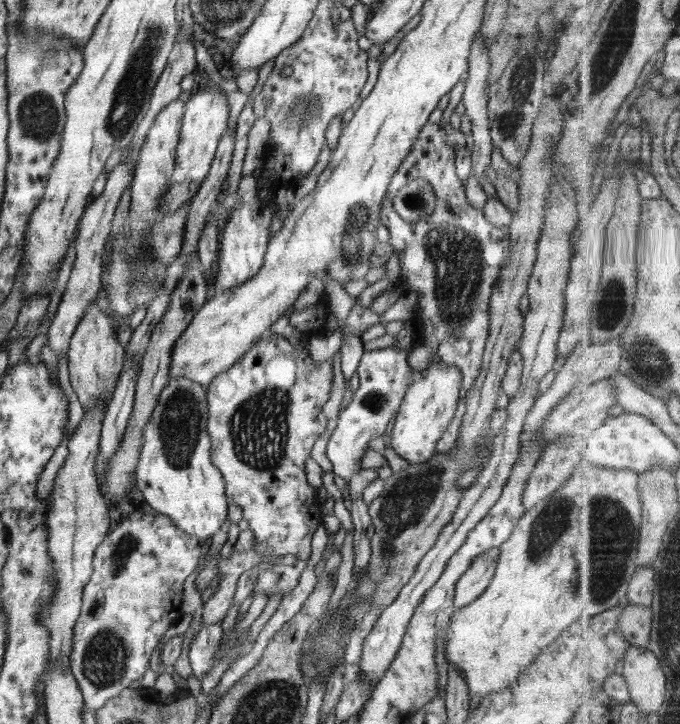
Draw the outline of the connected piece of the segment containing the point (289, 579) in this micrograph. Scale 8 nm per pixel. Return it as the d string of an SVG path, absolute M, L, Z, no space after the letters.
M298 559L290 565L274 565L268 569L261 569L253 590L262 591L263 589L274 596L286 596L290 594L300 582L300 574L304 572L304 568L308 566L308 559Z

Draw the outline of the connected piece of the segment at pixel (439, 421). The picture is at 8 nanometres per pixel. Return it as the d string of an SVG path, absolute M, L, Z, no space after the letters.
M430 364L426 373L424 378L416 380L406 391L395 418L392 437L387 441L391 442L396 454L410 464L422 464L434 456L437 442L454 418L462 390L460 372L452 366Z

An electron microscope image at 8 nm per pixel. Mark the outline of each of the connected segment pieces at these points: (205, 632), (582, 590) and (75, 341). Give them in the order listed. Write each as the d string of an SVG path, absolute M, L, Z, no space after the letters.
M220 621L210 624L196 633L189 648L189 662L191 664L194 682L201 678L216 665L215 653L220 648L224 629Z
M582 462L576 466L576 470L564 482L562 488L559 488L553 494L548 494L548 498L544 498L542 502L534 504L534 508L527 510L519 519L508 540L499 546L499 560L490 584L478 599L466 604L465 607L455 609L450 621L448 621L448 628L444 632L446 634L445 658L449 664L456 666L456 670L462 672L473 701L480 696L502 692L504 688L510 688L510 684L514 684L516 678L520 677L530 664L533 664L543 648L546 648L552 642L556 642L560 633L569 629L581 618L598 616L598 614L608 612L627 601L630 584L640 567L641 544L645 524L645 502L641 489L641 473L635 470L626 468L618 470L618 468L598 466L593 462Z
M96 300L84 311L82 320L78 323L70 340L67 354L70 383L83 408L108 408L114 389L116 389L116 383L118 383L118 377L122 373L125 349L117 340L111 319L100 310Z

